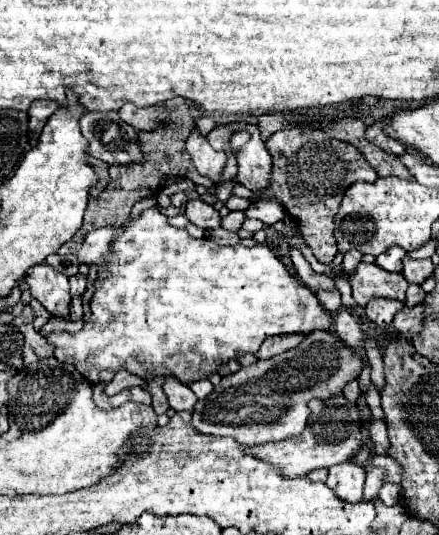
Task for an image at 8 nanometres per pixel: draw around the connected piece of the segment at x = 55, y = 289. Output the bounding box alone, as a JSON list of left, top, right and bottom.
[26,265,70,319]

